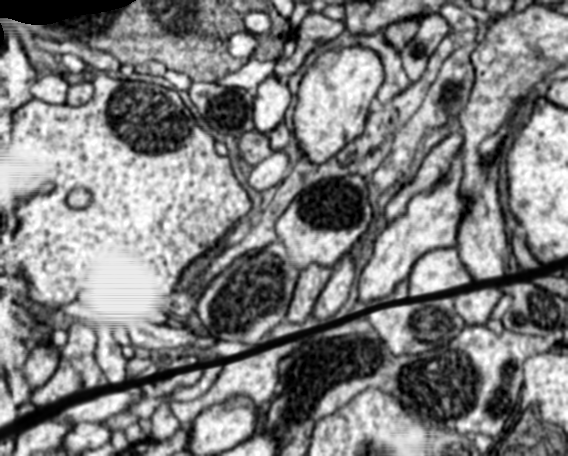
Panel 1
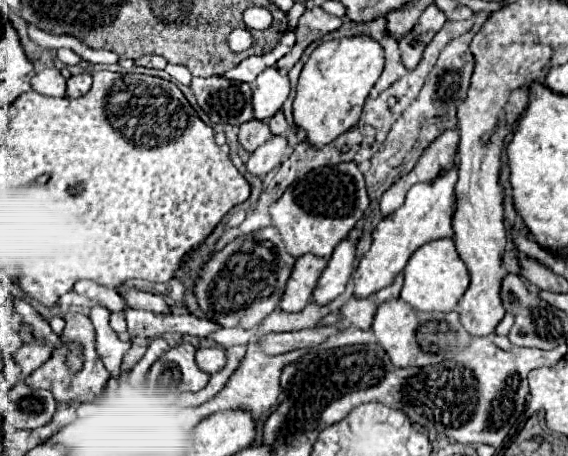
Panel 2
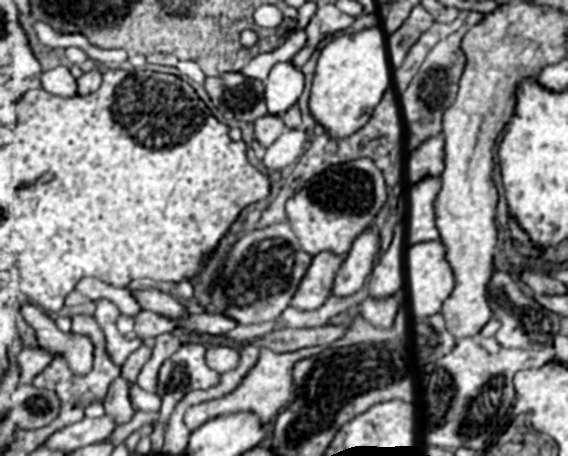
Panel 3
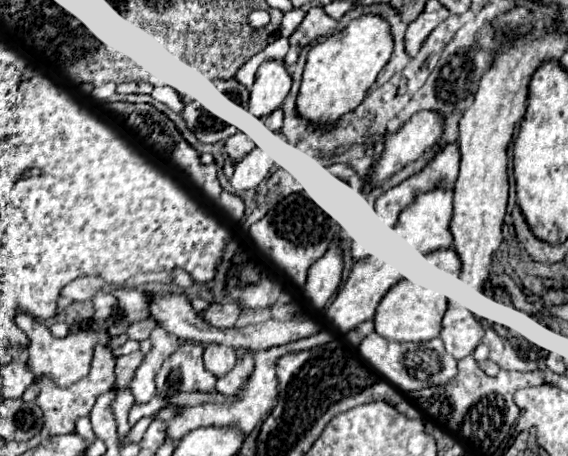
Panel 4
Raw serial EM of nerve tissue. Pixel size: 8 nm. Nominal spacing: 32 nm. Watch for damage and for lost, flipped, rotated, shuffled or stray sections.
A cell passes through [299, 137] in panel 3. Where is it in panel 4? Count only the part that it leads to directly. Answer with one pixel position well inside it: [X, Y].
[251, 172]

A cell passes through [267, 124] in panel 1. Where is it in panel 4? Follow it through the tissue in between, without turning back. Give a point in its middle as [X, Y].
[272, 83]

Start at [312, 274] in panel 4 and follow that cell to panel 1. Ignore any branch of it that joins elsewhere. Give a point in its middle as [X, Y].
[336, 292]

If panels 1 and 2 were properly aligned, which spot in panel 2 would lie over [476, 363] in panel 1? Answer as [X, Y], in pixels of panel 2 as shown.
[480, 375]

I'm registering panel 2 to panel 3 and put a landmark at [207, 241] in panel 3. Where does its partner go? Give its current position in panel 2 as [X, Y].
[196, 243]

